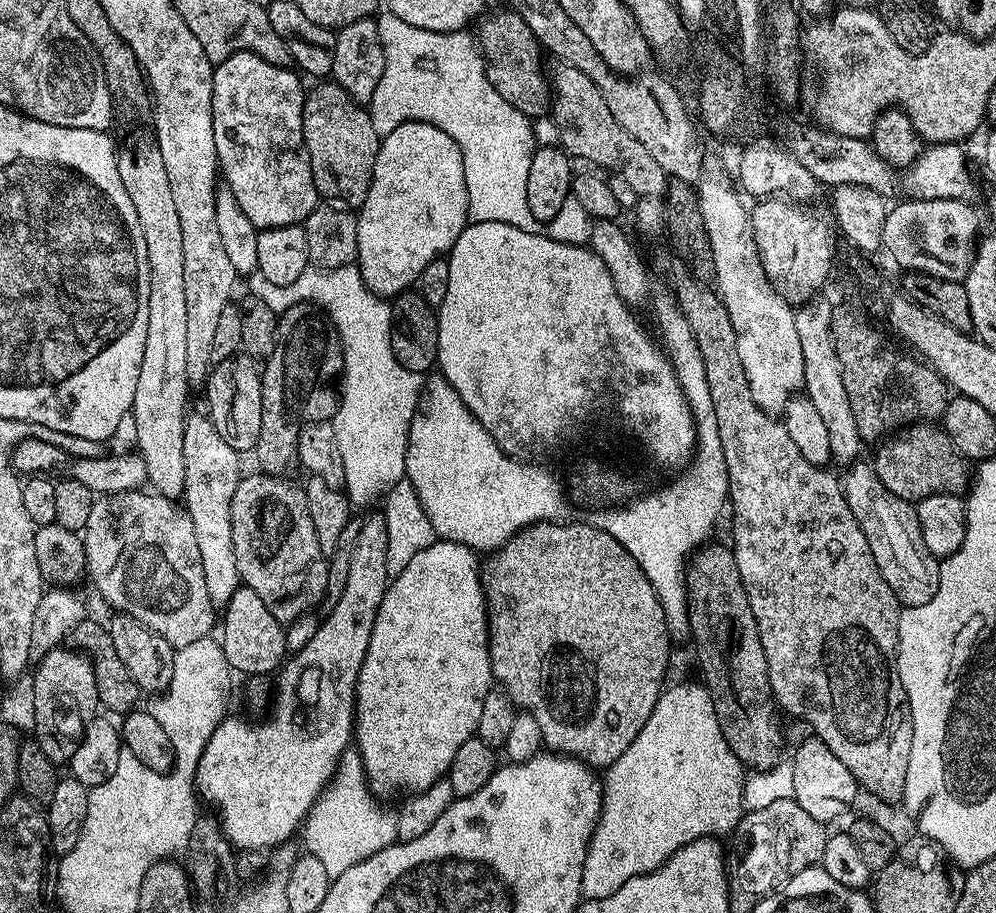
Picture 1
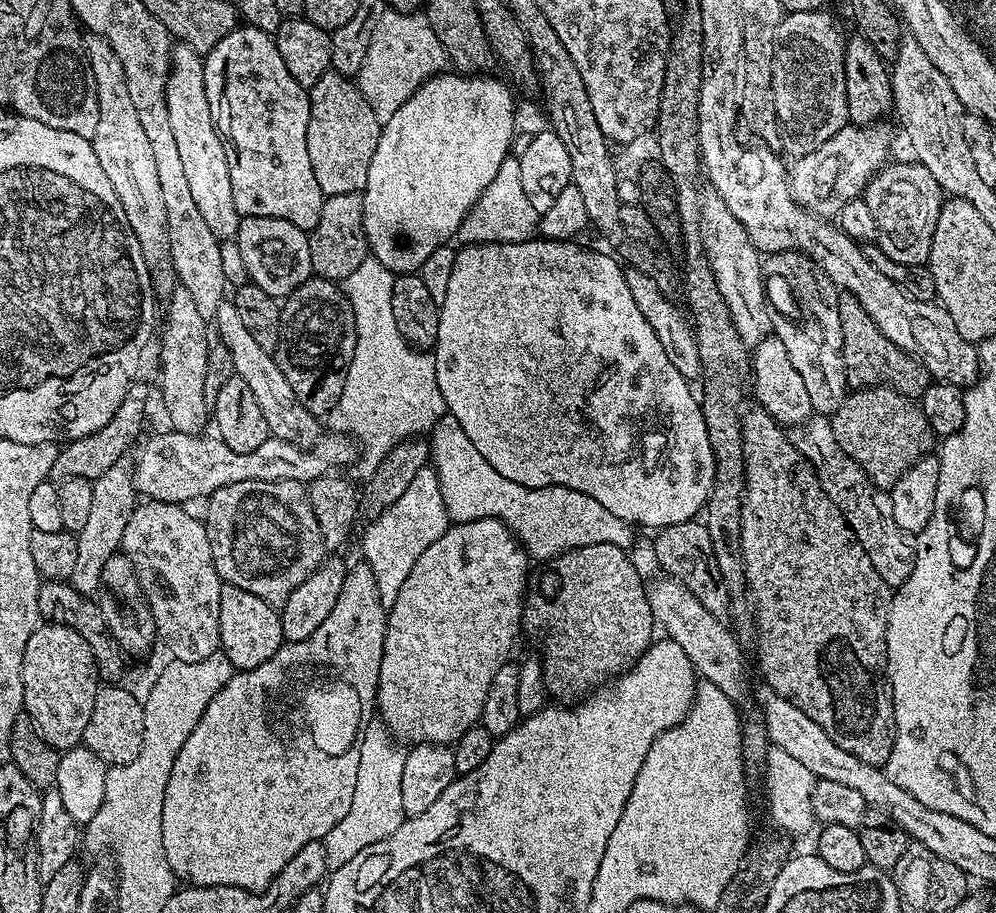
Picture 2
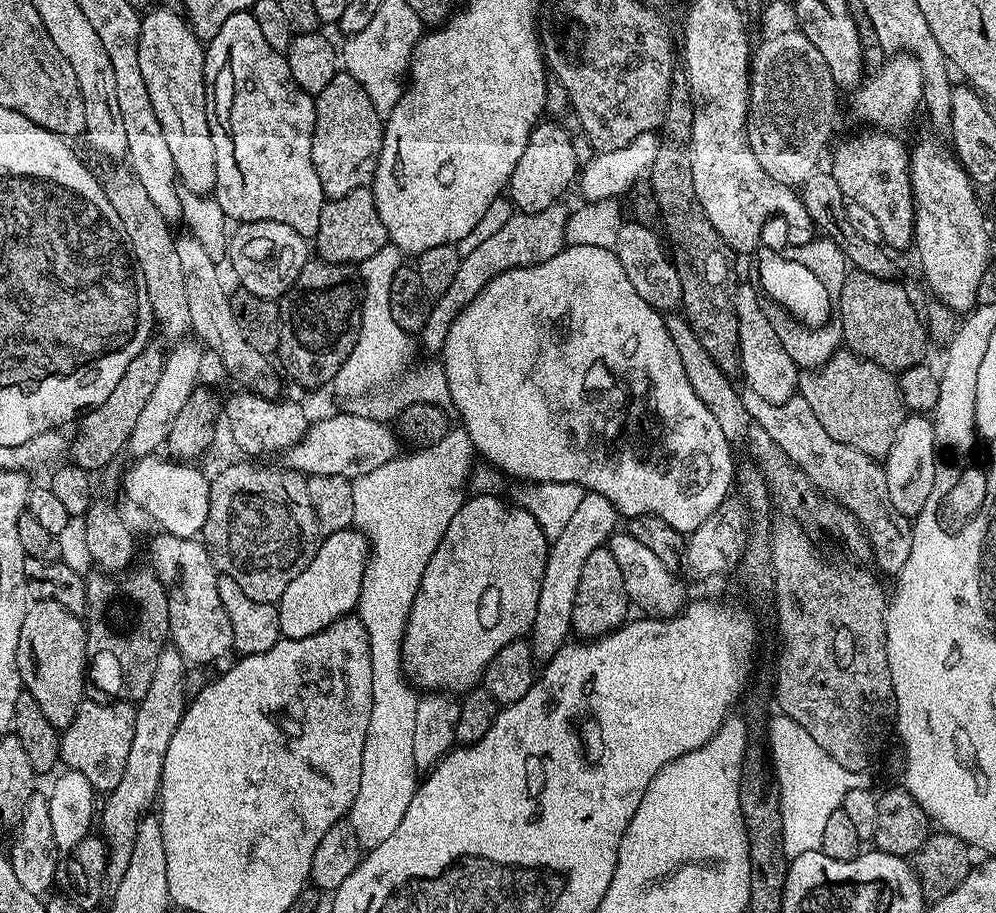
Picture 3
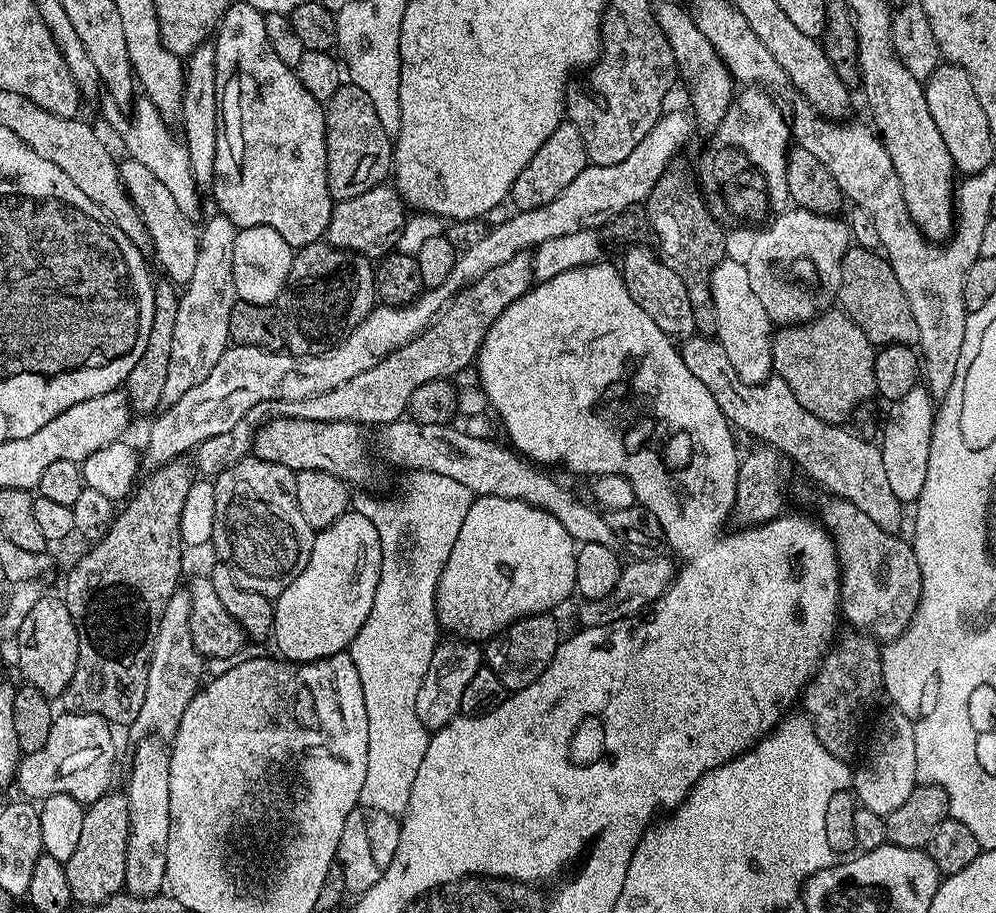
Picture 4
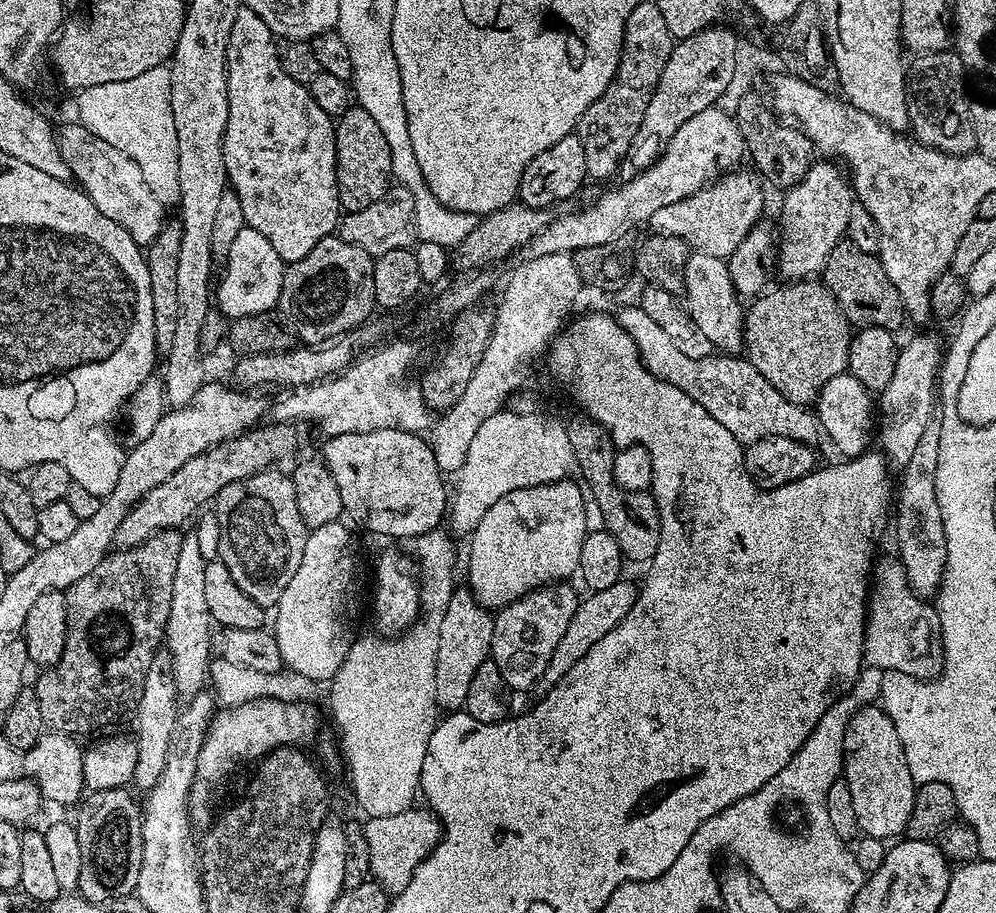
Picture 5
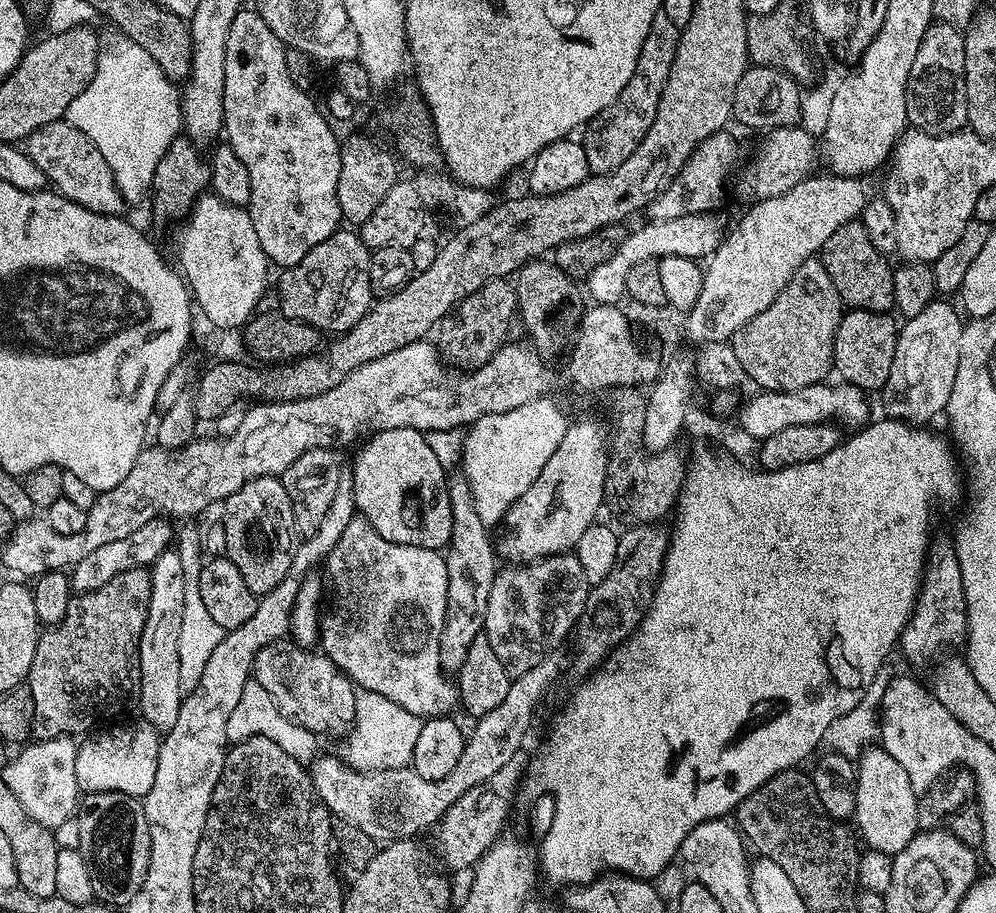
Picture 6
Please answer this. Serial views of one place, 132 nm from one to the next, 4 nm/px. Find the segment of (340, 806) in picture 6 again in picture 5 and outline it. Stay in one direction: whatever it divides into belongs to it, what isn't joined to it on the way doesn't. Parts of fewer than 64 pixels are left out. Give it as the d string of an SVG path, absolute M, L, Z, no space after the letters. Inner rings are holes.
M628 578L614 582L614 586L606 586L606 590L589 591L588 597L585 595L581 599L578 610L574 610L574 618L570 618L566 634L562 634L558 646L554 646L554 654L546 670L540 675L535 691L540 694L549 692L564 677L566 670L570 670L570 666L574 666L574 662L578 662L578 658L582 658L582 654L586 654L586 650L590 650L590 646L598 642L598 638L602 638L602 634L614 630L614 626L618 626L618 622L622 622L622 618L630 614L630 606L634 606L637 591L637 585L632 585Z

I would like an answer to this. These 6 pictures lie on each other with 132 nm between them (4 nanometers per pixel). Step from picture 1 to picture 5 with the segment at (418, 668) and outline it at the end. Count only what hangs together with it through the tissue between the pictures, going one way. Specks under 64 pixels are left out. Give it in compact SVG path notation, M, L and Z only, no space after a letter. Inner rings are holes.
M569 478L514 490L498 498L498 502L482 514L482 520L467 541L466 584L483 608L505 608L535 588L564 582L572 578L568 576L577 575L582 542L590 531L584 500L586 504L585 489Z

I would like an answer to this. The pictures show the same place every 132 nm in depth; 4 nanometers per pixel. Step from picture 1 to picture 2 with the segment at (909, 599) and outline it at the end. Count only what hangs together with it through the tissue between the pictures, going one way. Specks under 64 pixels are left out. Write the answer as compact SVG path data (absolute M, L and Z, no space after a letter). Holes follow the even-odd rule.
M827 415L809 416L803 424L791 429L790 439L797 450L814 466L830 502L834 502L834 506L842 510L850 530L854 530L858 542L862 542L866 558L874 562L874 570L882 574L889 588L900 588L910 578L916 554L913 541L901 530L898 522L894 522L891 495L885 489L874 487L862 466L858 466L858 462L854 462L854 458L850 458L850 454L846 454L846 450L842 450L838 442L834 442L832 422Z

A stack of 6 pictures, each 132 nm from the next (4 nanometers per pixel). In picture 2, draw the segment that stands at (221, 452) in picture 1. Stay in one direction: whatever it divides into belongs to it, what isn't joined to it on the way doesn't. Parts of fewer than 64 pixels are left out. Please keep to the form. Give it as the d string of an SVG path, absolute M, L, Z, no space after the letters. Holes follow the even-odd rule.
M179 286L173 287L170 295L167 297L168 300L168 309L163 309L162 312L162 327L159 329L158 332L158 340L160 336L160 396L164 399L164 408L168 411L168 420L173 429L177 432L181 432L182 434L190 434L191 436L198 436L201 435L205 431L204 428L207 426L209 427L210 424L210 406L206 402L206 396L204 394L205 384L206 384L206 354L208 353L208 345L210 343L210 337L208 337L208 332L210 336L210 328L206 325L206 317L201 314L198 310L198 306L194 306L194 298L190 298L190 290L186 290L185 288L181 288Z

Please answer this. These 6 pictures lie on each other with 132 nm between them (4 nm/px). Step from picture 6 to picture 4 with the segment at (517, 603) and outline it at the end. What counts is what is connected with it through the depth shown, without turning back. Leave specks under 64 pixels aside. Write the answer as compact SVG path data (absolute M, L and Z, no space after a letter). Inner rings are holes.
M540 612L537 616L523 616L483 645L482 656L486 667L498 674L502 686L509 693L519 694L538 678L538 674L542 674L542 670L546 670L546 666L550 666L554 650L562 639L560 624L554 617L547 612Z

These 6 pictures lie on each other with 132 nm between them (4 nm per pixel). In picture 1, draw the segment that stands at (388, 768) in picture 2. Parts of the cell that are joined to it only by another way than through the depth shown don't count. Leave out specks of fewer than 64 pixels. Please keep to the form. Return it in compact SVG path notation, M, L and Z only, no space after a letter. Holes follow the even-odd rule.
M350 746L346 751L343 752L342 755L338 758L338 766L336 767L336 772L332 776L332 783L328 785L324 790L323 796L320 797L319 800L314 802L314 806L312 809L308 811L308 816L304 820L302 825L302 836L304 832L304 844L306 847L307 855L313 856L314 858L318 858L318 862L322 862L322 867L326 869L326 874L330 878L335 878L337 876L342 875L346 870L350 870L350 866L354 866L358 862L362 862L366 858L370 858L370 854L378 854L378 850L386 850L392 844L397 843L398 836L398 826L396 825L397 813L393 811L391 808L383 808L380 804L381 801L378 799L375 792L372 791L368 786L368 775L364 772L364 763L362 762L362 758L360 757L360 751L357 750L355 746Z

